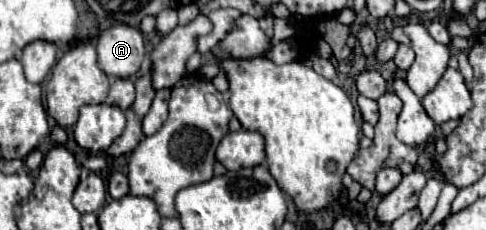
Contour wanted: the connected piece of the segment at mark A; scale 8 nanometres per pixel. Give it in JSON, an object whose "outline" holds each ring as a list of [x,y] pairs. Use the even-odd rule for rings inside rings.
{"outline":[[[114,25],[98,37],[98,65],[110,77],[128,79],[142,67],[146,49],[140,29]]]}

